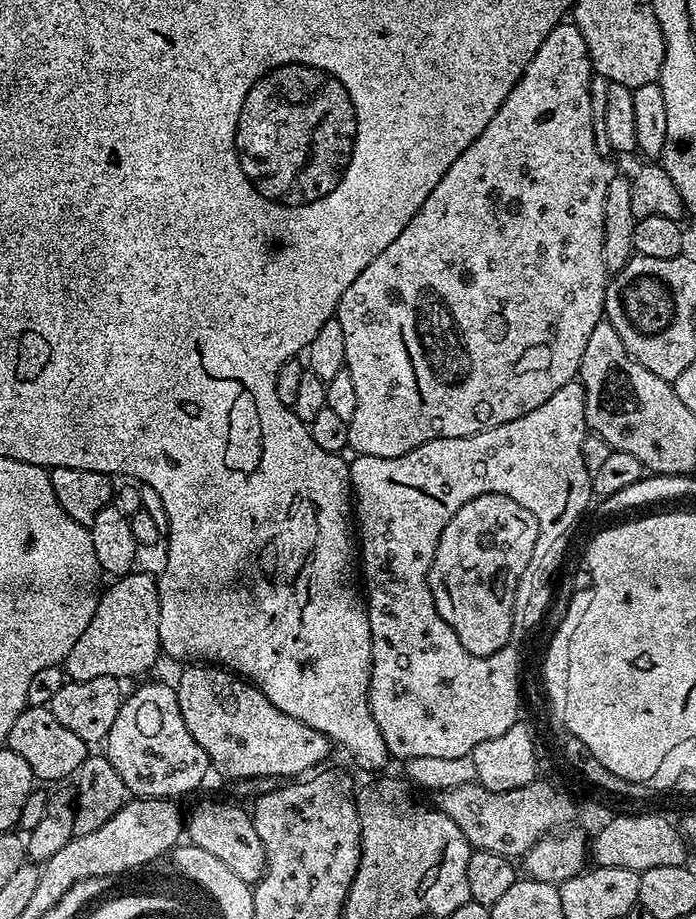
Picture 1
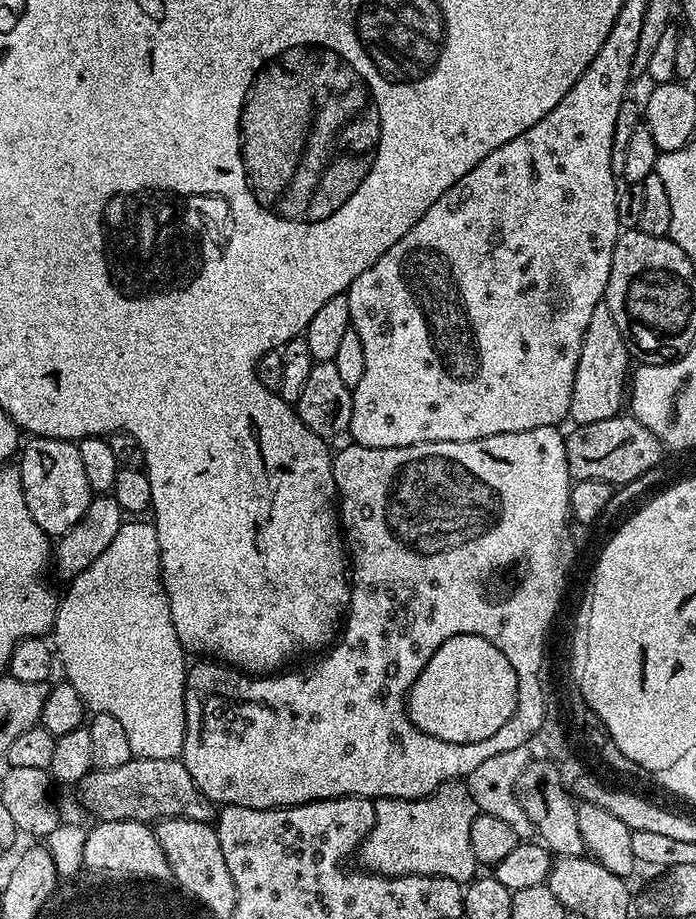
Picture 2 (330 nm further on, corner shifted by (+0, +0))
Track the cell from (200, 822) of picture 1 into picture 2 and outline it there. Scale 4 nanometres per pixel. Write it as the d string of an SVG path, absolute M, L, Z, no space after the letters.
M133 758L126 766L114 766L114 770L97 768L80 779L78 791L81 802L96 815L97 821L129 820L148 824L168 821L171 816L185 816L206 824L214 816L212 801L197 790L183 759Z

